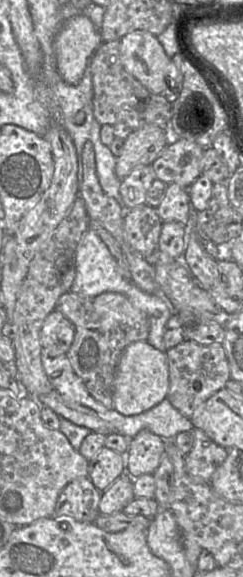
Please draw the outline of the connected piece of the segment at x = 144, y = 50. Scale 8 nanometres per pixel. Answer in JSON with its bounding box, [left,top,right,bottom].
[119,30,175,95]

